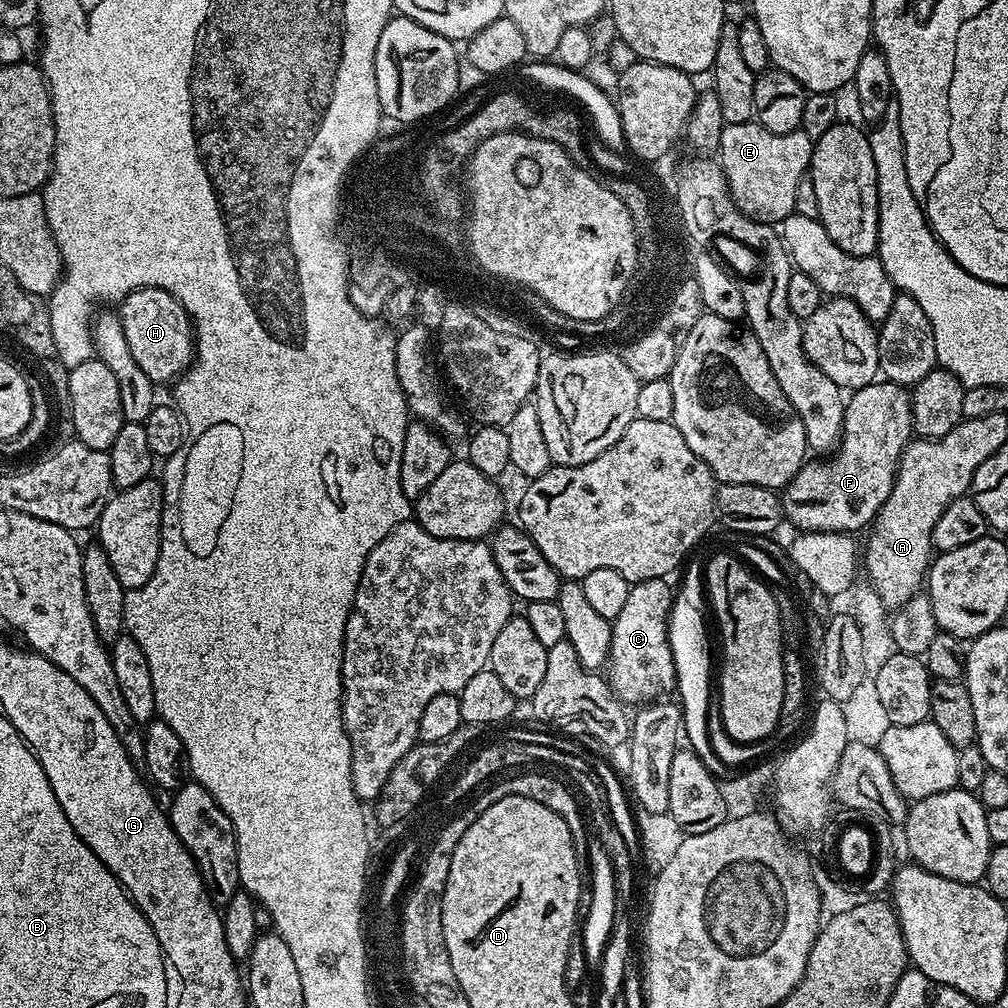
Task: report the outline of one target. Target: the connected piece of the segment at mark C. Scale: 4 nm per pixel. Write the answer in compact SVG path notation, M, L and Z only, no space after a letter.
M667 579L647 580L631 585L622 614L612 621L612 641L606 665L606 679L612 695L625 705L643 706L661 699L663 692L673 691L676 683L668 641L668 620L672 612L674 591Z

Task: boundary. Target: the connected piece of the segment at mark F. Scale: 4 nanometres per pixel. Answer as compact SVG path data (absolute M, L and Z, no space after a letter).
M873 382L855 389L847 397L844 406L844 421L842 422L842 430L840 431L840 443L836 445L834 451L831 453L830 458L823 464L823 459L816 458L816 461L805 462L804 465L798 470L798 474L785 484L782 489L782 516L785 521L788 520L796 527L796 530L803 530L806 532L847 532L849 534L859 533L859 528L867 529L875 520L880 512L880 507L886 502L886 498L892 489L892 483L896 477L896 468L900 465L900 456L904 453L904 447L913 439L914 429L912 427L912 397L909 389L903 384L894 384L891 382Z

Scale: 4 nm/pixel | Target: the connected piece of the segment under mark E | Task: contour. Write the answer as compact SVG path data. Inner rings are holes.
M757 122L725 124L721 134L718 163L724 172L733 204L744 215L751 216L754 220L762 220L765 224L775 225L791 216L796 211L794 193L798 191L798 182L809 171L812 163L813 143L813 137L807 136L802 130L788 134L776 134L771 133Z

